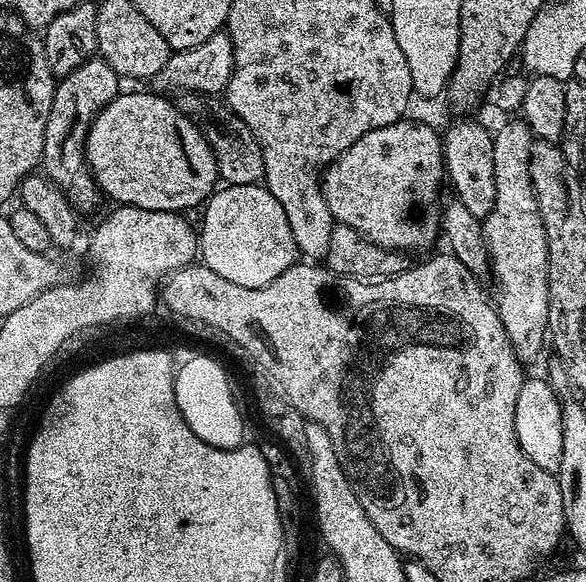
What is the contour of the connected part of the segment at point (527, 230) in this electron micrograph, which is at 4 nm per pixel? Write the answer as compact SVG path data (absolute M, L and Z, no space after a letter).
M515 119L508 125L503 125L498 130L497 128L493 133L495 139L495 146L493 147L493 175L497 179L497 199L493 203L493 211L489 211L487 216L482 218L483 223L483 238L487 241L487 254L491 257L491 271L490 276L495 277L495 293L493 289L493 304L499 311L499 318L501 323L505 327L505 331L509 335L511 345L515 349L515 353L519 357L519 360L524 363L530 363L535 361L539 357L539 352L542 351L543 345L545 349L545 338L548 336L547 332L547 316L549 315L549 271L547 270L547 236L545 235L545 227L543 226L543 220L539 214L539 208L537 207L537 199L535 198L535 192L533 191L533 183L531 182L531 176L529 175L529 163L531 162L531 147L533 144L533 138L531 136L531 128L527 126L521 119Z

